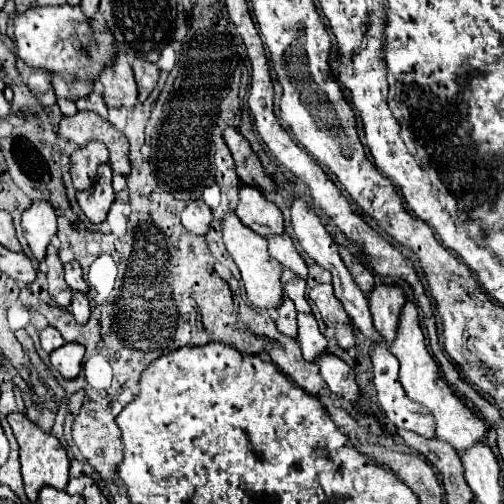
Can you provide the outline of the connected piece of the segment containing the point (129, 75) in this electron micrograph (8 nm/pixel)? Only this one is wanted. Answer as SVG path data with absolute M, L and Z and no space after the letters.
M119 53L117 61L109 69L103 69L99 81L103 83L103 99L109 109L135 109L137 83L125 53Z

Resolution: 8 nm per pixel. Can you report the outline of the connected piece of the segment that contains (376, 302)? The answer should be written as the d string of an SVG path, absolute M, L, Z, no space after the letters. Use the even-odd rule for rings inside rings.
M377 285L377 289L369 295L369 309L373 315L373 325L385 339L387 347L397 337L397 325L399 325L403 305L405 305L405 295L399 287Z

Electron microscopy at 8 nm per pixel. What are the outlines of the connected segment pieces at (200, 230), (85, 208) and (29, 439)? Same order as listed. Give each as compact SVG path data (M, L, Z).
M191 201L183 213L181 213L181 221L183 221L183 227L195 235L205 235L207 229L209 229L209 223L211 223L213 215L211 215L211 209L201 201Z
M101 165L99 173L97 173L97 181L93 183L93 189L81 191L77 193L77 203L81 207L81 211L85 213L85 217L91 223L103 223L107 217L107 211L113 205L113 187L111 187L111 169L109 165Z
M15 411L7 415L7 423L11 425L17 443L19 443L19 459L21 459L21 473L23 473L23 483L25 483L25 493L31 503L37 501L37 493L41 487L55 487L55 489L65 489L69 481L69 459L61 443L53 433L43 431L37 423L27 419L27 415Z

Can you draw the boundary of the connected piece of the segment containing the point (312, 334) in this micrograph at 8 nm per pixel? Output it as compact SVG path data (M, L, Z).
M297 313L297 341L301 345L305 361L315 361L317 353L323 353L327 349L327 341L321 335L311 313Z

